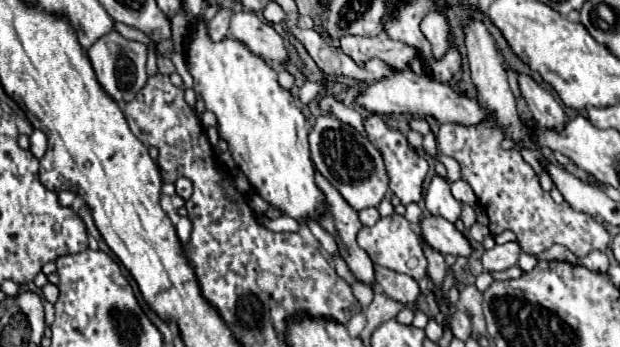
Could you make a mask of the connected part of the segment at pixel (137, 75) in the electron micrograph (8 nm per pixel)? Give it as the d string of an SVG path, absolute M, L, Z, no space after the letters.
M109 31L105 37L99 37L91 49L87 51L97 81L101 83L101 87L115 99L115 101L131 101L135 99L137 91L145 85L147 81L147 69L145 69L145 61L147 61L147 47L139 41L131 41L121 37L117 31Z

